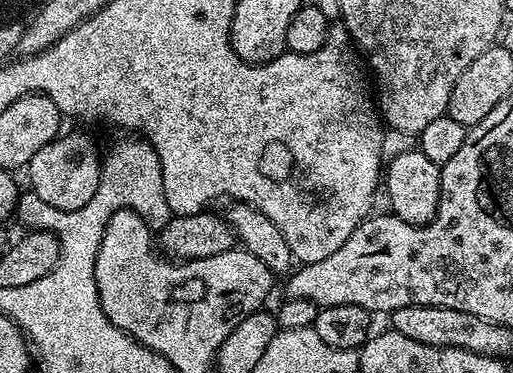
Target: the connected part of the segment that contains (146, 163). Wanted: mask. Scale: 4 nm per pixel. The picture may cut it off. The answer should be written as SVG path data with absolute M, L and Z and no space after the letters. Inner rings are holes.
M130 136L127 142L118 142L110 150L110 159L101 163L100 173L96 178L94 195L84 208L78 211L81 214L106 214L106 219L121 210L131 210L140 217L147 219L149 225L161 228L168 221L166 209L166 193L164 192L164 176L158 153L141 137Z

